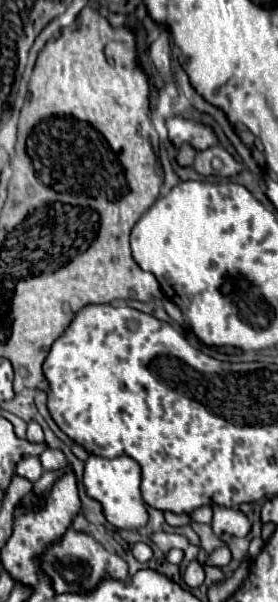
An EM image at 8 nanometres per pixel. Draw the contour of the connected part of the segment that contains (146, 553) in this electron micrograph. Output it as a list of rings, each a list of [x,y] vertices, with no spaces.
[[[143,542],[136,543],[132,548],[132,553],[134,557],[142,563],[149,561],[153,557],[153,550]]]

